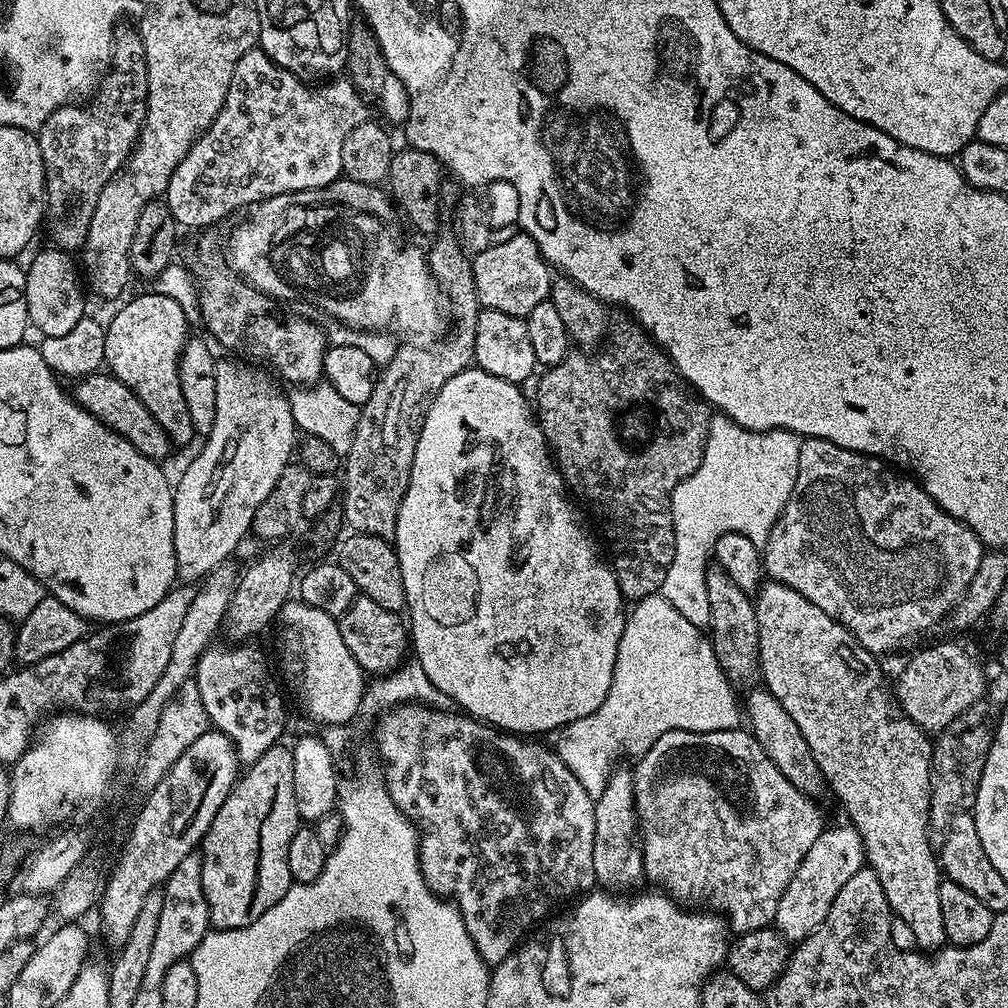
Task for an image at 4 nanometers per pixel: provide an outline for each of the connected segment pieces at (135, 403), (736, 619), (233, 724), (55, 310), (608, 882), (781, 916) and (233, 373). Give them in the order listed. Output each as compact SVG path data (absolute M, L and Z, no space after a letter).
M101 370L92 373L91 376L79 377L75 384L76 403L82 405L90 414L94 414L94 418L102 421L111 432L126 438L126 442L130 442L130 446L134 446L138 454L157 462L164 462L174 451L174 445L166 430L158 426L158 418L154 418L154 414L150 414L150 410L142 406L142 398L138 398L138 394L134 394L134 390L130 390L130 386L126 386L117 376Z
M712 566L704 573L706 582L706 598L710 602L710 618L707 627L712 628L710 639L712 649L729 681L756 680L760 671L760 655L758 654L758 620L753 597L738 586L734 586L730 574L726 574L718 566Z
M223 643L209 646L198 658L194 675L196 692L208 715L209 725L232 740L236 745L236 757L241 765L247 766L258 762L270 746L281 743L284 696L268 669L267 658L255 648L255 643Z
M50 248L50 250L38 253L32 262L26 266L24 300L27 303L29 325L34 330L36 328L40 332L39 335L41 337L57 337L66 334L86 314L84 294L82 292L82 290L84 291L82 278L77 263L75 266L69 256L71 255L63 249Z
M613 767L606 782L602 796L595 799L594 806L594 874L597 885L604 890L632 890L639 880L645 879L644 855L640 849L640 837L636 822L636 803L634 802L634 782L632 781L632 768Z
M847 822L841 824L841 828L828 826L822 834L818 834L814 846L806 850L806 858L802 858L798 870L794 870L794 878L790 878L790 886L786 886L786 894L782 894L782 902L778 902L774 927L789 942L805 940L822 922L822 918L830 914L830 906L834 906L834 898L838 898L838 890L846 886L846 878L854 878L854 874L858 874L858 870L865 867L864 843L858 830Z
M240 358L224 359L228 360L219 359L215 368L217 409L214 424L206 434L202 451L189 462L173 489L176 572L184 582L198 582L210 576L228 561L226 559L244 536L249 535L254 514L263 499L274 490L279 475L293 457L298 440L288 396L278 388L279 383L273 375L260 369L263 367Z

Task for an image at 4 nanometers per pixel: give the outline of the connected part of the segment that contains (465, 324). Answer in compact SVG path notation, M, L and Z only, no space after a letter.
M439 235L438 239L427 251L428 268L437 282L437 287L445 296L447 305L454 316L454 329L446 341L434 346L418 346L404 344L397 347L391 362L383 365L376 379L370 398L360 408L360 417L356 429L352 431L351 441L342 460L342 520L349 524L353 533L365 532L371 536L392 538L396 535L398 510L402 506L402 498L410 482L410 470L414 466L414 450L424 425L424 416L430 410L438 391L454 375L471 367L474 333L477 329L478 314L482 311L477 300L477 288L473 278L473 270L469 255L462 249L461 243L450 236Z

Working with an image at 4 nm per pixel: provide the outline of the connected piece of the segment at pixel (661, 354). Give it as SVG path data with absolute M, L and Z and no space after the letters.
M635 322L620 324L611 329L606 343L599 350L589 354L584 350L569 351L568 356L562 362L558 362L554 367L547 369L540 380L540 385L536 388L536 404L534 400L534 412L538 417L541 430L544 431L544 440L556 461L556 467L560 469L565 485L573 493L576 492L588 503L588 508L600 519L600 528L604 531L604 536L608 539L608 548L616 557L611 557L612 572L616 576L616 581L620 587L620 592L624 595L625 601L635 602L655 596L660 591L662 582L666 578L666 570L670 570L670 562L674 558L674 526L672 525L672 492L682 481L698 466L704 457L704 447L708 437L708 422L710 419L710 408L705 401L701 400L688 383L682 379L676 367L668 359L667 352L659 348L654 343L651 336Z

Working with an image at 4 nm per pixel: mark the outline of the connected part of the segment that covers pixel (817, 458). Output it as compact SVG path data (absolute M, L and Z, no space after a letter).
M810 436L801 439L798 474L794 482L794 490L790 494L782 514L772 527L770 538L762 546L762 559L765 573L775 583L790 586L794 590L798 590L798 594L802 594L802 598L810 598L810 602L814 602L814 606L826 610L826 614L830 614L830 618L834 618L839 624L846 626L846 630L850 630L850 634L854 634L856 641L867 652L881 654L880 652L892 652L895 648L902 647L907 640L912 640L915 636L930 631L943 616L945 619L956 603L960 601L960 595L964 593L968 583L974 578L985 551L985 545L981 544L980 539L974 534L974 530L970 530L970 526L966 526L958 518L946 514L946 510L938 507L930 498L930 494L926 494L926 490L920 487L915 479L893 470L877 456L866 456L863 452L846 450L834 442L826 442L822 438Z

